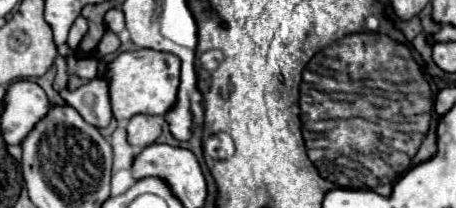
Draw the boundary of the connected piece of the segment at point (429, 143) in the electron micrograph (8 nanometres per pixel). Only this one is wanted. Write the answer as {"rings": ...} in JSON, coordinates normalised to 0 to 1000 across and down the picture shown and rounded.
{"rings":[[[950,582],[945,620],[936,630],[936,649],[932,649],[932,668],[928,668],[928,688],[923,688],[919,726],[914,726],[914,745],[906,755],[906,793],[919,793],[928,774],[950,764],[954,736],[958,736],[958,697],[954,697],[954,582]]]}

